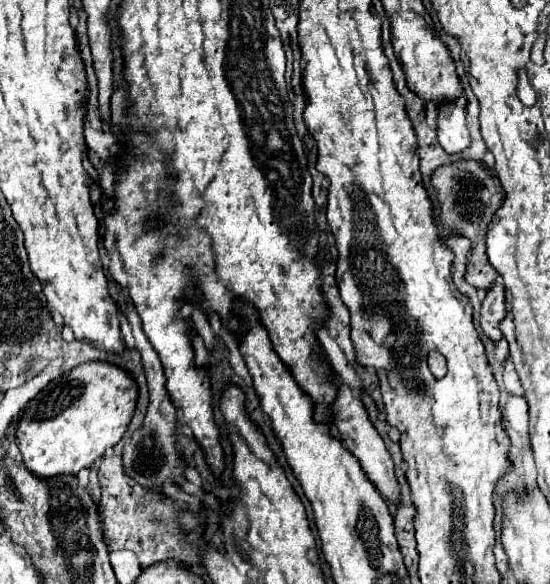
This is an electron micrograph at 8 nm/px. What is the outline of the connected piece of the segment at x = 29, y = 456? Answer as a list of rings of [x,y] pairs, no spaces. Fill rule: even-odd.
[[[87,361],[81,363],[61,377],[53,379],[35,399],[31,399],[17,423],[17,445],[23,455],[23,463],[29,471],[39,477],[53,477],[61,473],[77,475],[83,467],[91,467],[95,459],[99,459],[109,447],[113,447],[133,417],[135,403],[139,397],[139,389],[135,379],[127,369],[107,363],[107,361]]]

